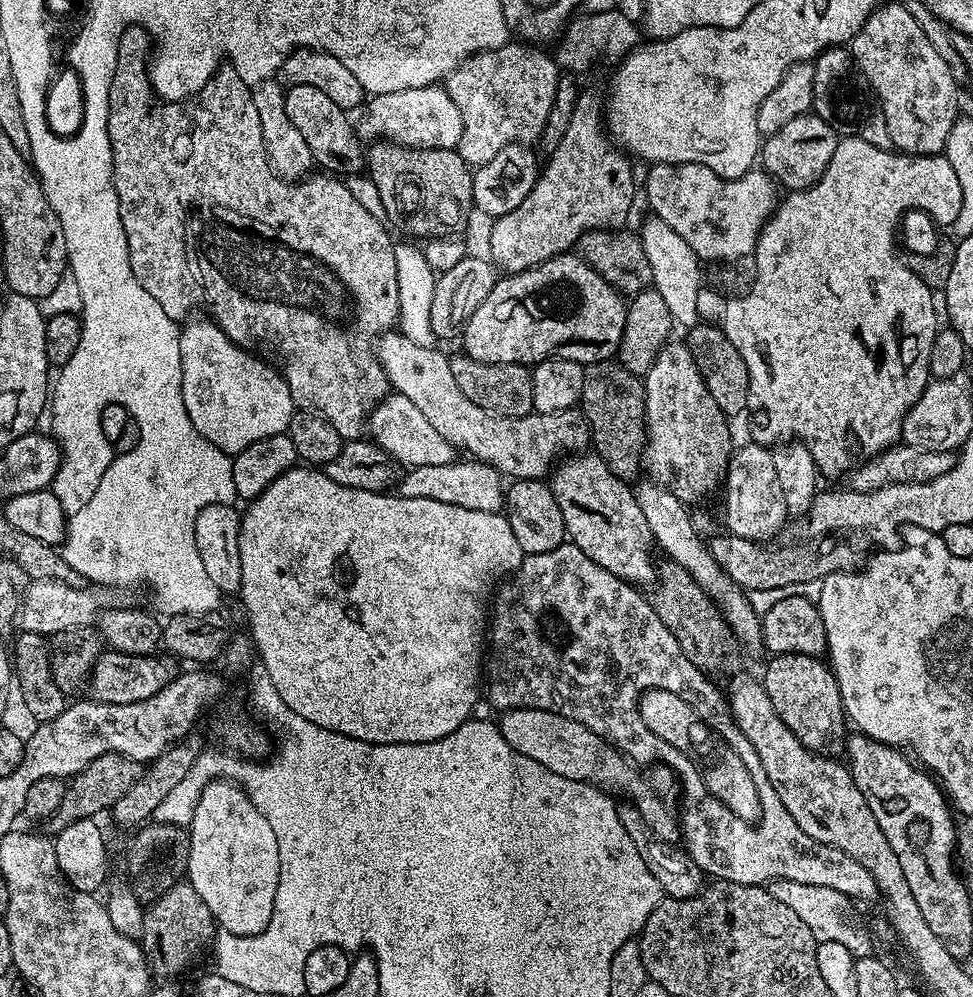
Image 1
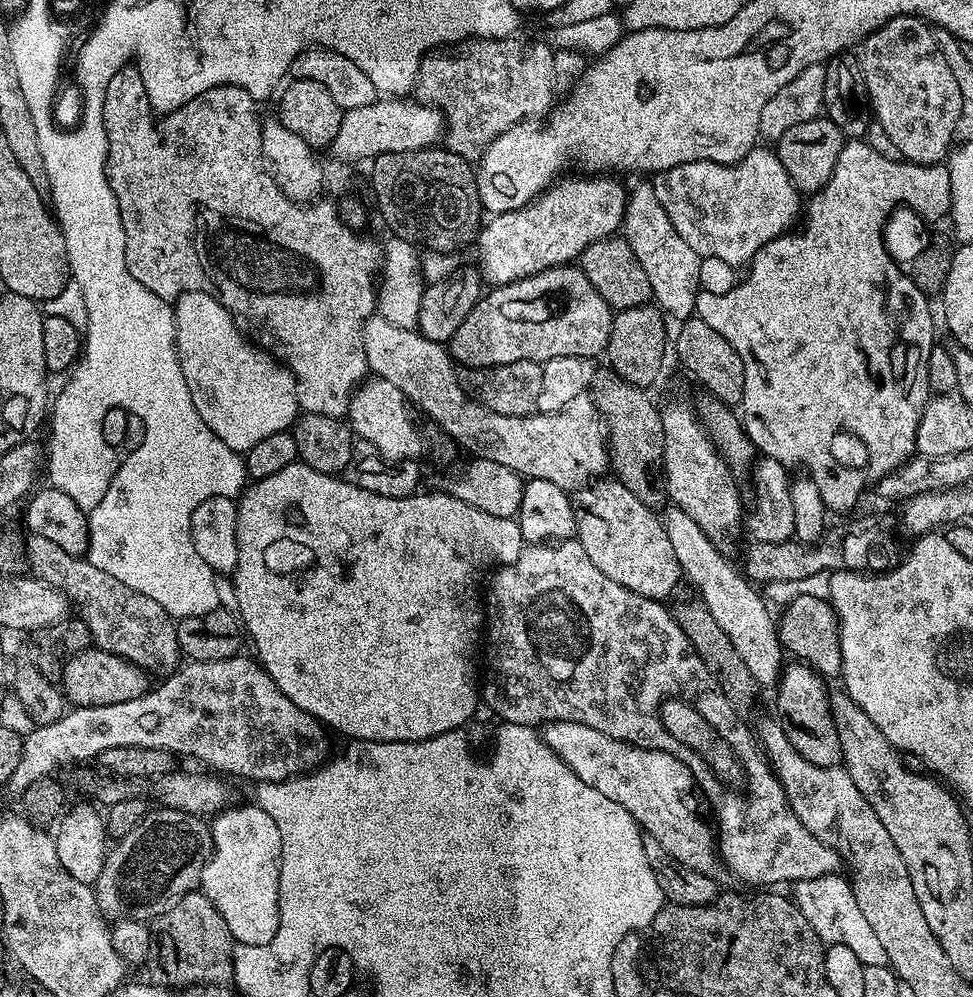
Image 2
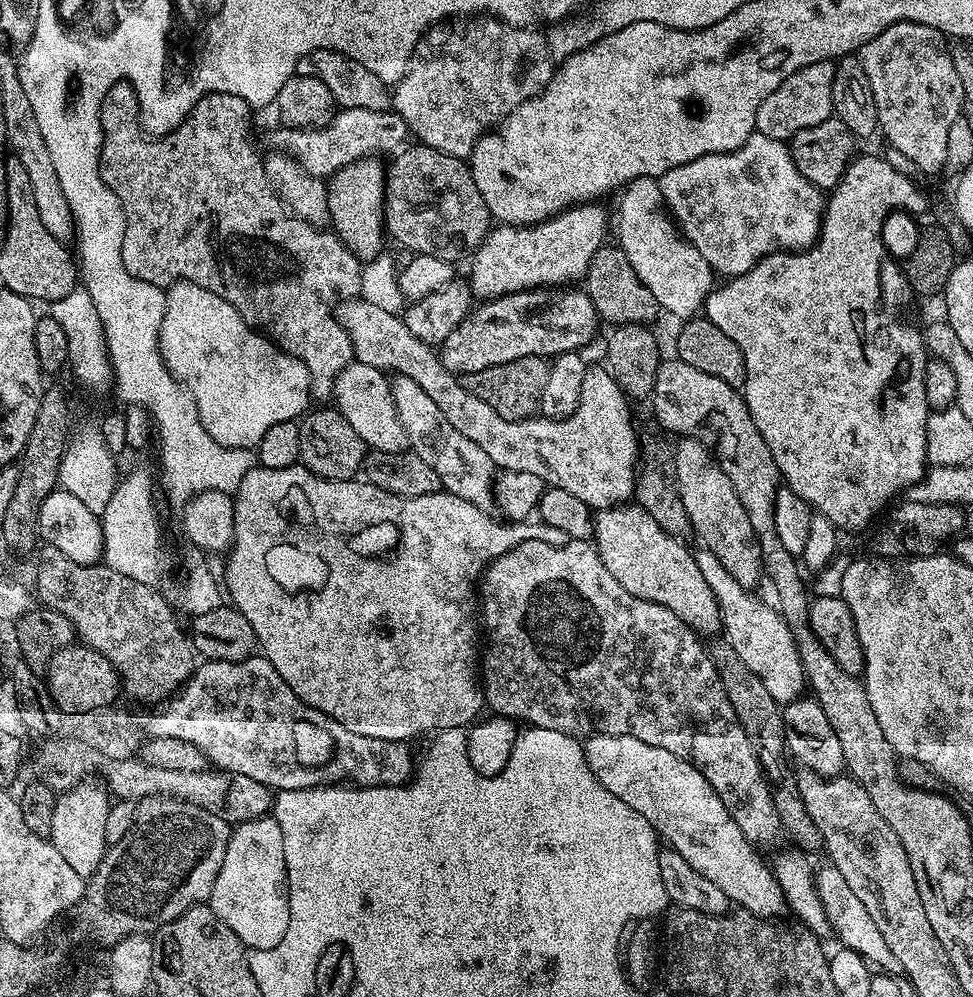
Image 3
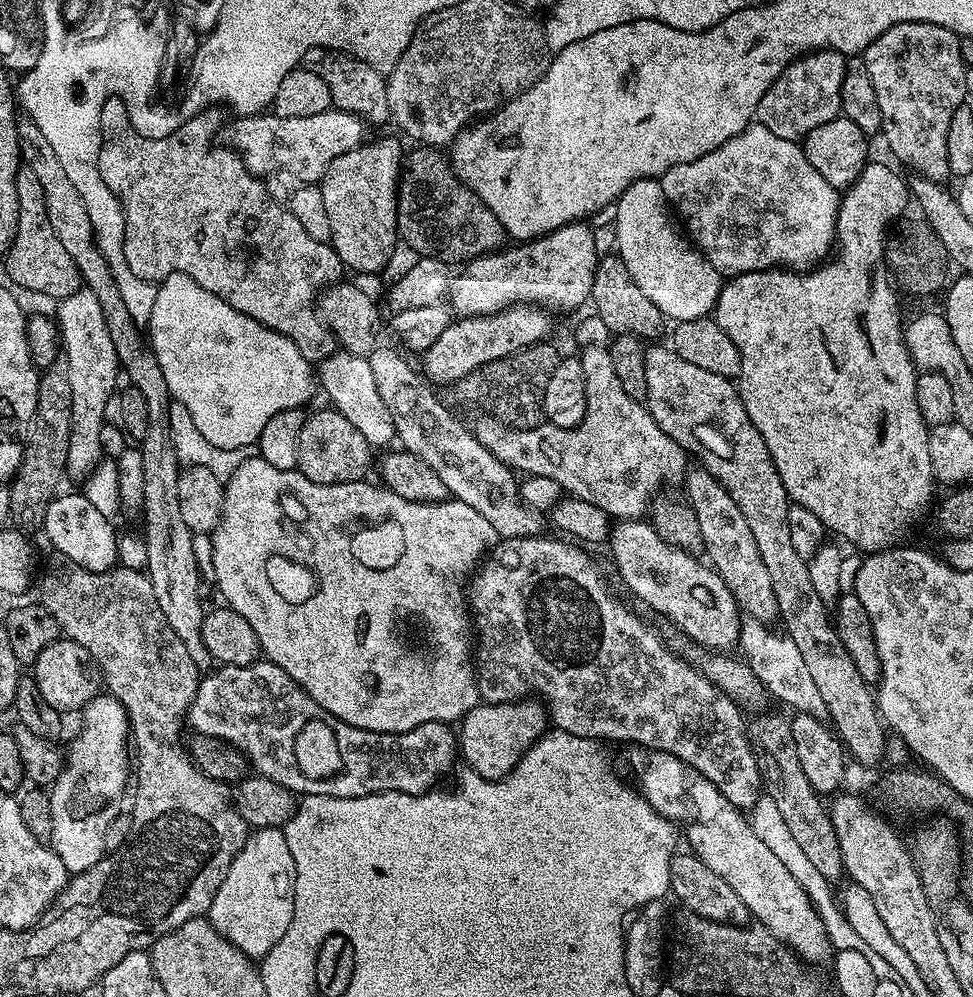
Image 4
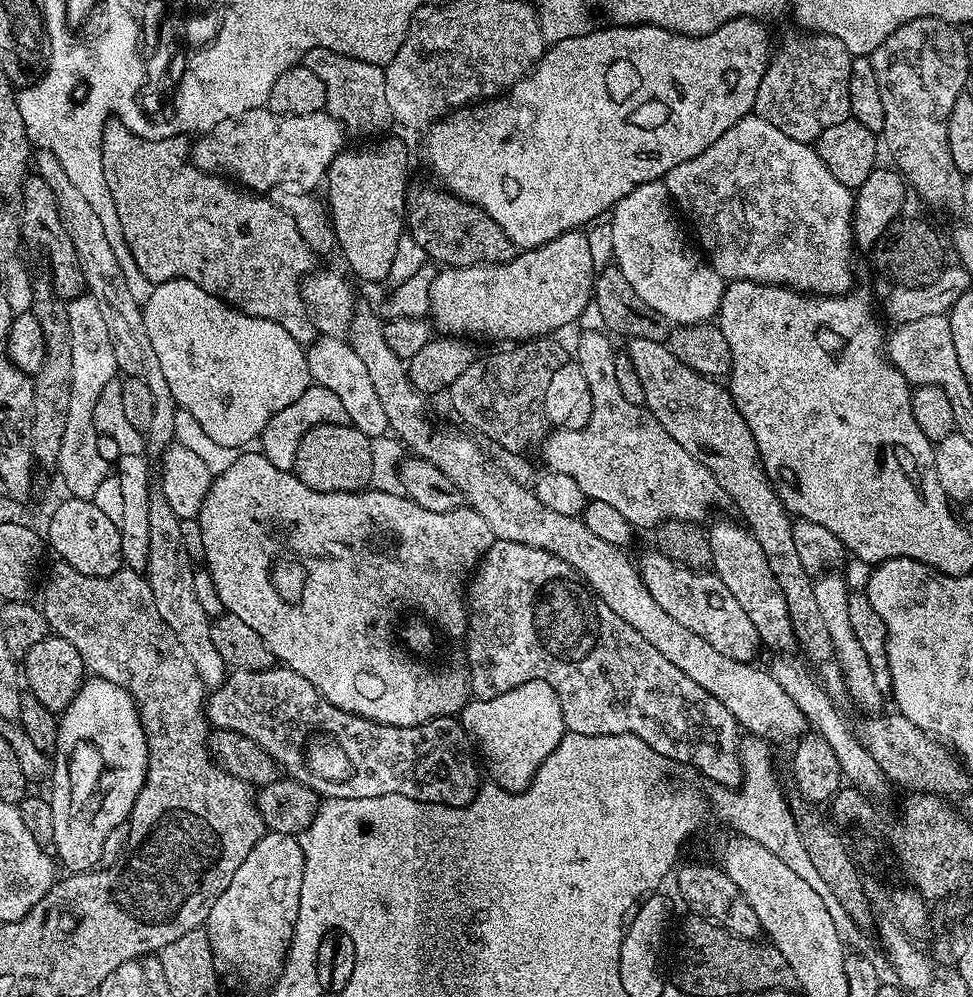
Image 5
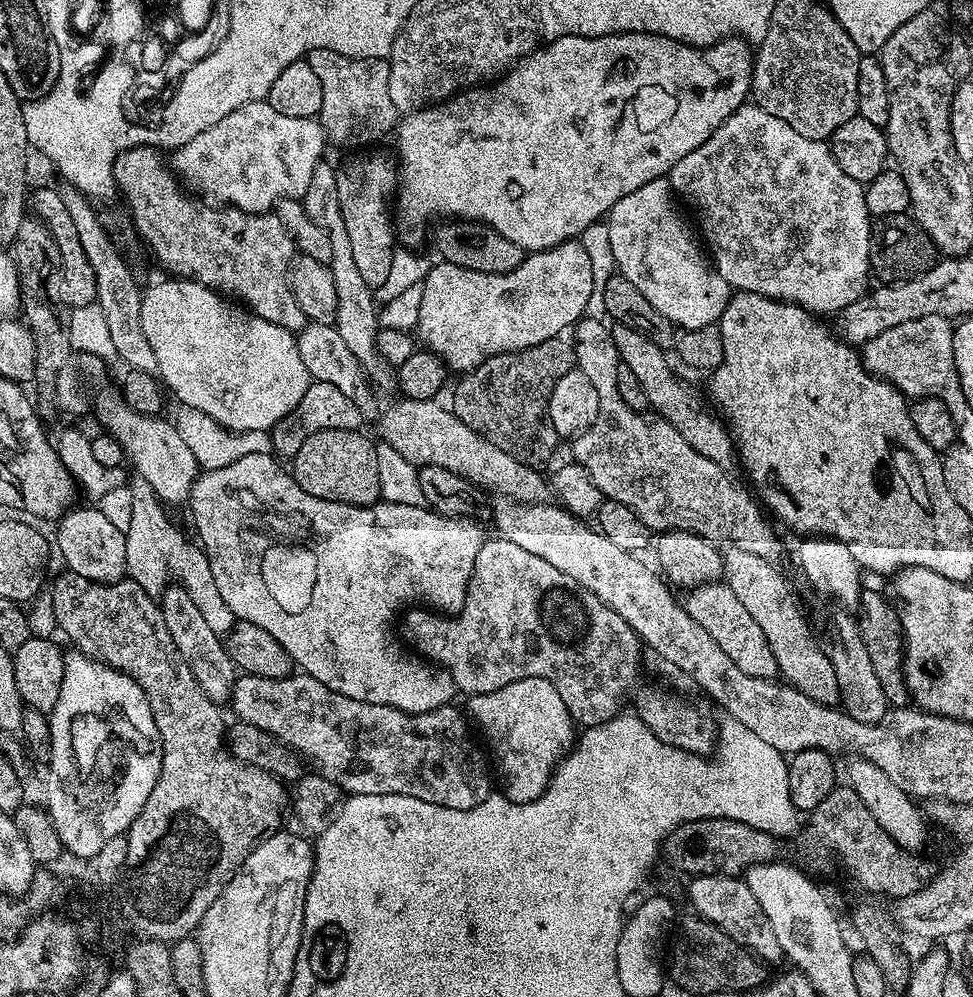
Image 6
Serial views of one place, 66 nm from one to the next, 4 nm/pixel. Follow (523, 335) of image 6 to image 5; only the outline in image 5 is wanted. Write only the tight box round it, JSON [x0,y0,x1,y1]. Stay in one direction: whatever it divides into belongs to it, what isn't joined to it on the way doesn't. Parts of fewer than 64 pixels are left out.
[430,231,598,342]

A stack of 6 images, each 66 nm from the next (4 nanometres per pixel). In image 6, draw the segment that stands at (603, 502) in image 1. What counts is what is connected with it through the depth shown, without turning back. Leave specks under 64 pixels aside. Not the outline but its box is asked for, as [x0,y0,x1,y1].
[682,582,777,679]

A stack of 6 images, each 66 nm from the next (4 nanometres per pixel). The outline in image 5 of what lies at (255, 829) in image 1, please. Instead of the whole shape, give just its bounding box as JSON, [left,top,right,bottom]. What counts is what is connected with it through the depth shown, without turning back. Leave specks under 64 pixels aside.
[206,831,304,981]

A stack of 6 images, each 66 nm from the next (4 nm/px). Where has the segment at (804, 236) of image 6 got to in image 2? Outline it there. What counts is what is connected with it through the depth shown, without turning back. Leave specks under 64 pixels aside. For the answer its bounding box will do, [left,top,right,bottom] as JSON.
[654,146,802,265]

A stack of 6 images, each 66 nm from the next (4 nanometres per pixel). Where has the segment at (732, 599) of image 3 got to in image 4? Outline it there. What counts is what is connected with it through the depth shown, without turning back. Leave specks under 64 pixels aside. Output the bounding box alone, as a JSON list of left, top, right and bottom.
[739,618,828,720]

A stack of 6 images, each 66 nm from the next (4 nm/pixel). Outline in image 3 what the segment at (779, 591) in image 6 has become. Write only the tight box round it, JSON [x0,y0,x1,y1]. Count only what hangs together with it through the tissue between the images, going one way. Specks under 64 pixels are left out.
[672,438,764,589]

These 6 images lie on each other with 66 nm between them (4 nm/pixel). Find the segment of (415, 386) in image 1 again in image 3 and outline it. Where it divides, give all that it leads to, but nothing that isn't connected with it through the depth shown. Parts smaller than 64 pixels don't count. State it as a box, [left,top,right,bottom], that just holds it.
[335,298,642,510]

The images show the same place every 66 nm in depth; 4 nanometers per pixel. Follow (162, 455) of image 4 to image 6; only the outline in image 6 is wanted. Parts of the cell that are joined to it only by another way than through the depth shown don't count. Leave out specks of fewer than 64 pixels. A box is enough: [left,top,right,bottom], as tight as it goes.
[62,186,238,705]

